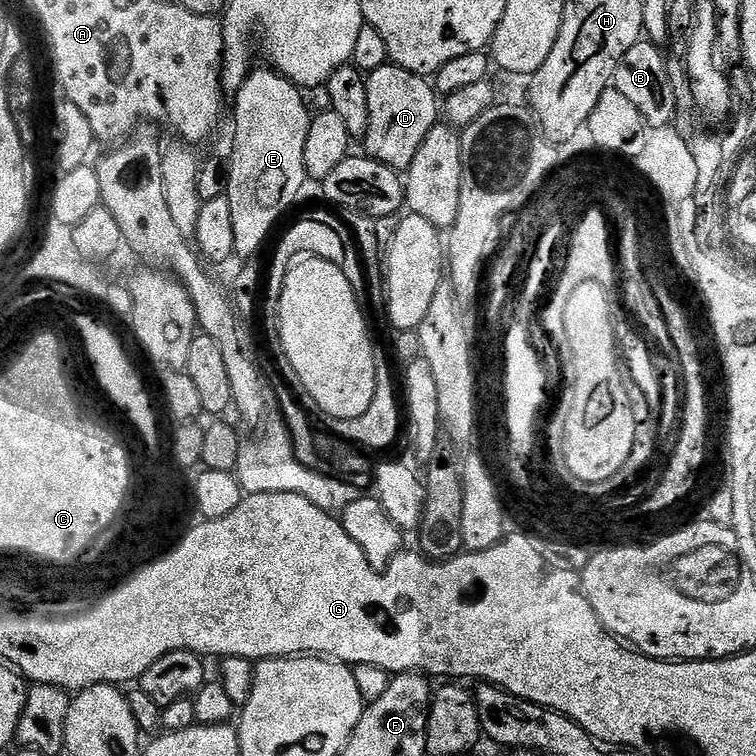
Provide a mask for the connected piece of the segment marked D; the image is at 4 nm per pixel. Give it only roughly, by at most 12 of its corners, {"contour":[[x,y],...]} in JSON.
{"contour":[[367,73],[363,151],[406,170],[438,122],[433,81]]}

